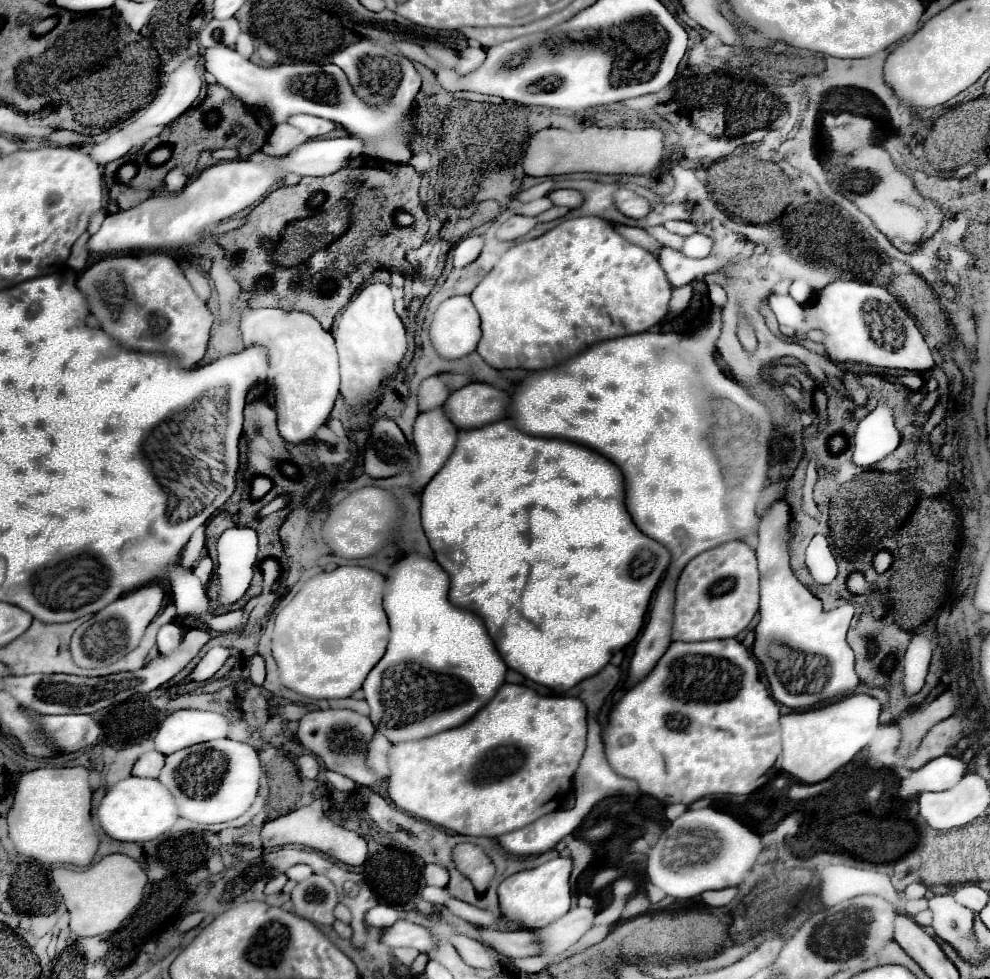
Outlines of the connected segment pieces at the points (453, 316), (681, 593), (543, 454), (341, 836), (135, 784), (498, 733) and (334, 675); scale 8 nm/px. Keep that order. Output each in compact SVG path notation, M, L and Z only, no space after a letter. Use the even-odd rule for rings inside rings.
M468 295L446 299L434 313L430 339L440 357L460 359L476 349L480 337L480 315Z
M730 541L694 557L680 573L672 641L728 639L742 633L758 611L756 553L744 541Z
M502 419L502 421L478 427L478 429L458 431L458 443L456 443L454 453L422 491L422 527L430 541L430 547L434 549L436 561L450 575L450 601L456 607L470 609L484 619L490 637L494 639L504 663L510 669L550 689L568 691L582 679L596 675L602 667L608 665L614 653L622 651L626 645L630 645L638 637L644 625L644 615L648 611L650 597L652 597L652 577L662 577L666 573L670 565L670 551L658 541L646 537L634 525L624 505L624 497L626 497L626 491L624 491L624 477L620 469L616 469L616 465L608 461L604 455L584 445L528 435L520 431L518 427L514 427L510 419ZM640 549L646 549L646 569L652 569L646 575L632 573L632 561Z
M316 799L314 803L310 803L306 807L300 807L300 809L284 815L284 817L268 821L262 827L260 835L262 835L264 849L278 847L278 845L290 845L290 841L296 841L292 845L304 845L304 847L310 847L310 849L316 849L316 851L324 851L330 857L334 857L334 859L338 859L338 861L342 861L346 865L362 865L366 861L366 857L368 857L368 843L366 843L366 839L360 837L354 831L348 831L348 829L332 823L324 815L322 799Z
M128 777L118 781L98 807L100 827L116 841L152 841L164 835L178 821L178 807L172 793L158 779Z
M504 683L496 697L484 707L480 709L480 713L476 713L476 717L472 717L472 721L468 721L468 725L460 725L456 729L448 729L444 733L426 737L424 741L408 741L408 743L400 743L400 745L392 745L392 753L390 753L390 777L388 777L388 793L390 799L394 801L394 805L418 819L426 819L434 825L446 827L454 833L460 835L476 835L476 837L500 837L508 831L516 831L524 825L530 825L532 821L536 821L538 817L554 811L560 803L560 797L566 795L572 789L572 775L578 767L578 761L582 759L582 753L586 749L586 705L578 699L578 697L542 697L536 691L524 687L524 685L510 685Z
M338 567L304 583L298 595L278 613L272 635L272 655L278 663L280 679L288 689L310 699L340 699L350 697L362 687L388 645L390 625L382 607L384 585L386 577L368 567Z

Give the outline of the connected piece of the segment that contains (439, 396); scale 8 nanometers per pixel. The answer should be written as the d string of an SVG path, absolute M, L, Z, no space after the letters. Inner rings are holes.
M432 375L432 377L428 377L428 379L424 379L420 383L418 407L420 407L420 411L442 407L444 401L448 399L448 395L450 395L450 389L442 381L442 377L440 375Z

